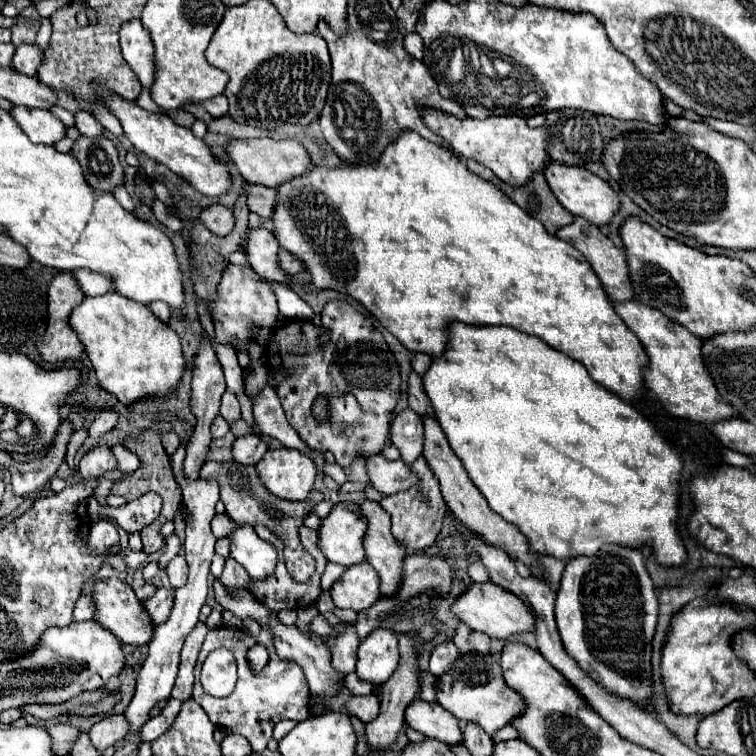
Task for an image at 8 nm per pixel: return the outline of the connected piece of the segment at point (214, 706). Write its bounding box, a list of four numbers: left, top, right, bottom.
[193,628,309,752]

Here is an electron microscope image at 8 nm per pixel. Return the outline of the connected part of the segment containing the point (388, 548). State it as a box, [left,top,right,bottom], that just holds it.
[361,500,405,596]

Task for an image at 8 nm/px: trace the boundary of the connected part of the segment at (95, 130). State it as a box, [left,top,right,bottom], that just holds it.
[75,112,103,136]

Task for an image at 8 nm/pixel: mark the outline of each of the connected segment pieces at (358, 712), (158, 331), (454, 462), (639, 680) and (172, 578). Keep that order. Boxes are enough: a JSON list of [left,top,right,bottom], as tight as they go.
[[345,694,379,722],[69,292,185,404],[421,416,541,576],[555,544,657,704],[167,554,188,588]]

